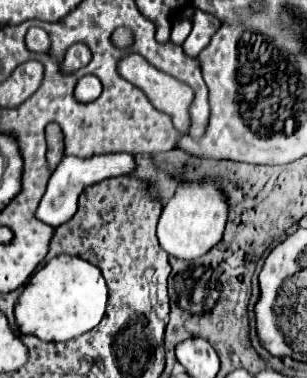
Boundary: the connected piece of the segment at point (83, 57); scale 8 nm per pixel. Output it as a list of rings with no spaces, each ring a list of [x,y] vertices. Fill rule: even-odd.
[[[77,43],[69,47],[69,50],[65,52],[63,60],[61,60],[61,72],[65,74],[71,74],[71,72],[77,72],[79,68],[83,68],[85,64],[89,64],[89,60],[92,58],[92,53],[85,44]]]

